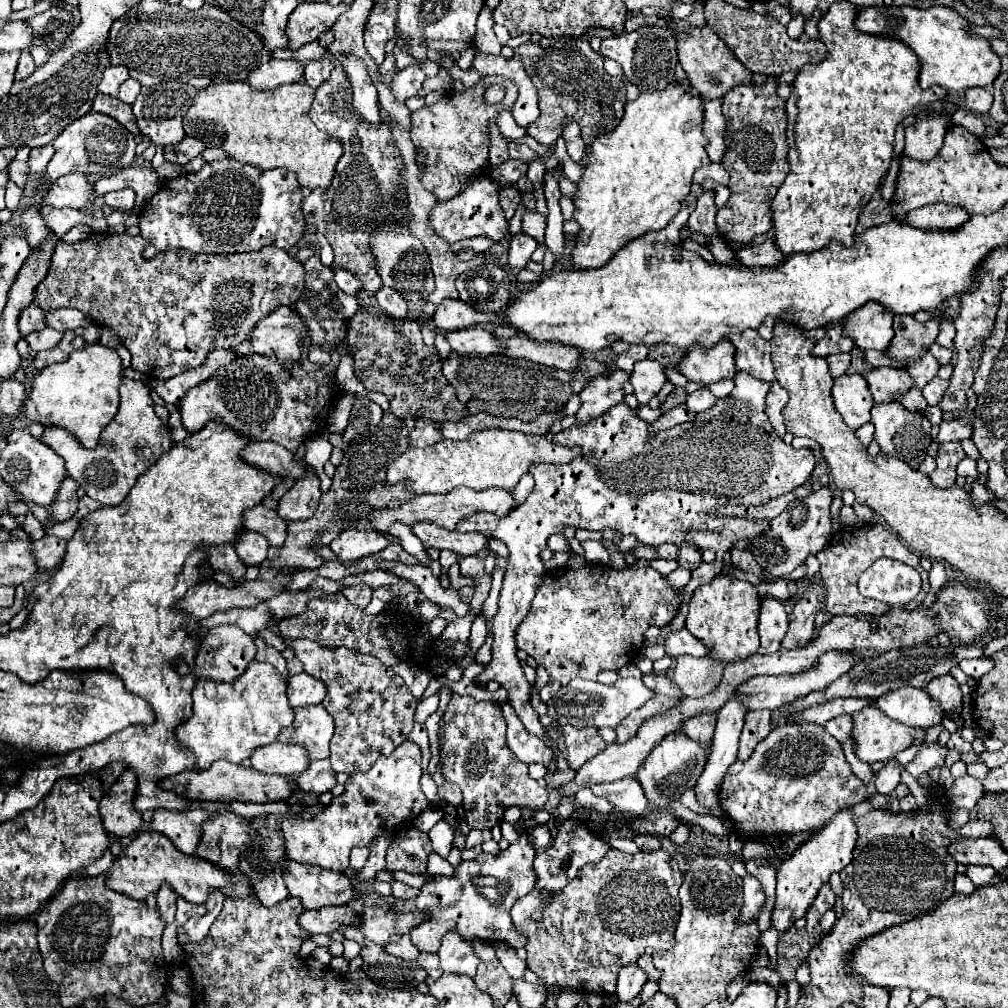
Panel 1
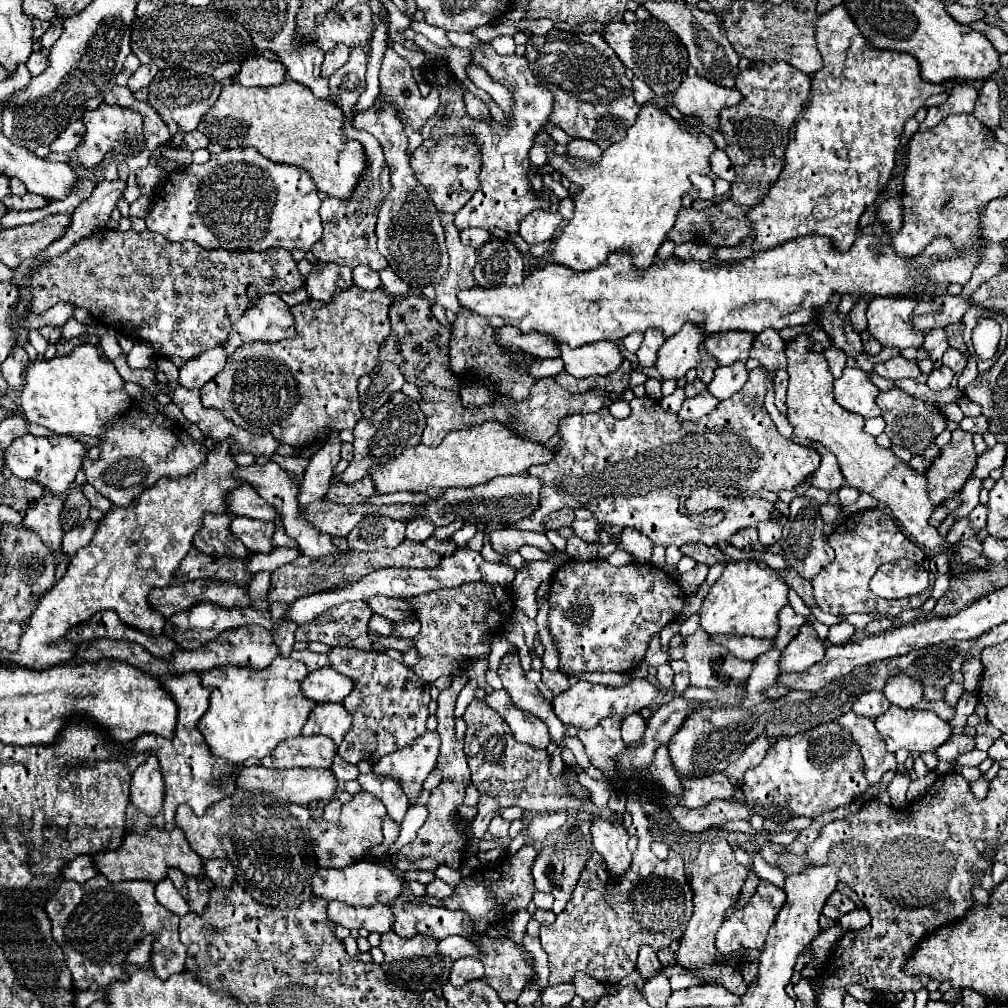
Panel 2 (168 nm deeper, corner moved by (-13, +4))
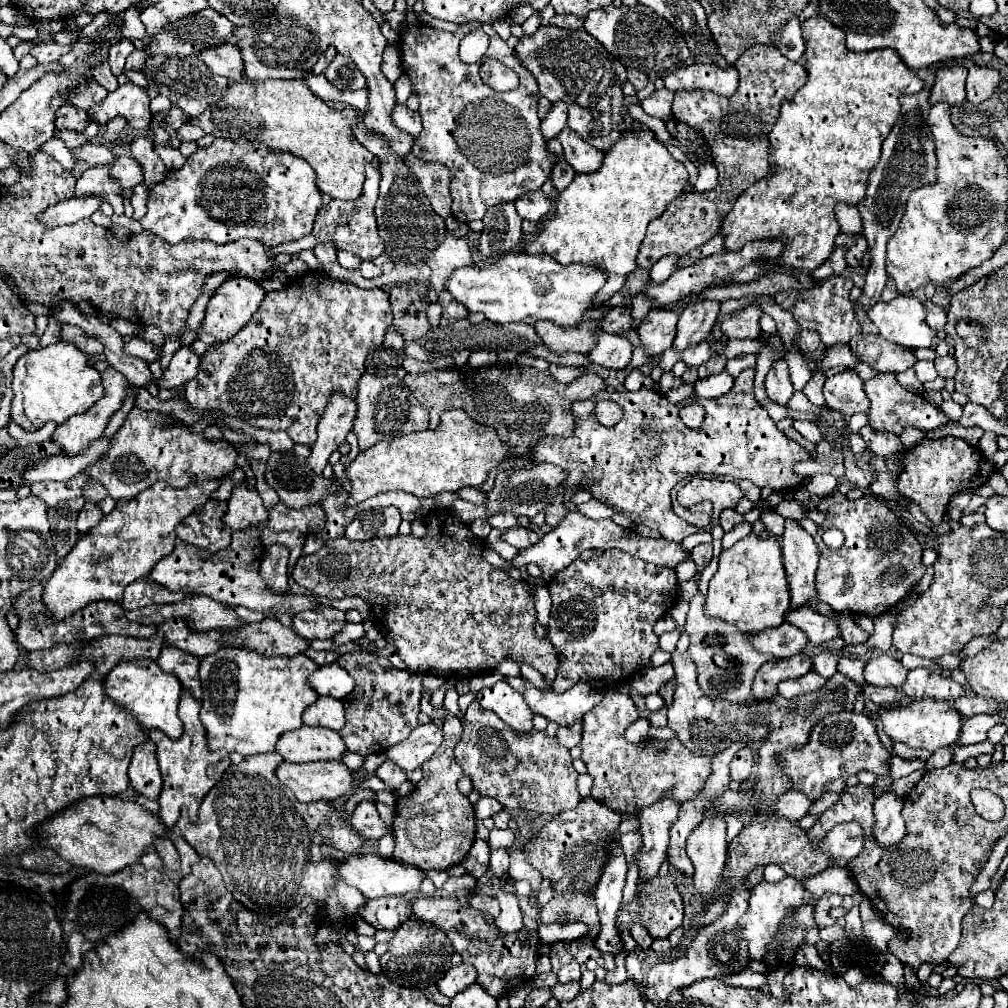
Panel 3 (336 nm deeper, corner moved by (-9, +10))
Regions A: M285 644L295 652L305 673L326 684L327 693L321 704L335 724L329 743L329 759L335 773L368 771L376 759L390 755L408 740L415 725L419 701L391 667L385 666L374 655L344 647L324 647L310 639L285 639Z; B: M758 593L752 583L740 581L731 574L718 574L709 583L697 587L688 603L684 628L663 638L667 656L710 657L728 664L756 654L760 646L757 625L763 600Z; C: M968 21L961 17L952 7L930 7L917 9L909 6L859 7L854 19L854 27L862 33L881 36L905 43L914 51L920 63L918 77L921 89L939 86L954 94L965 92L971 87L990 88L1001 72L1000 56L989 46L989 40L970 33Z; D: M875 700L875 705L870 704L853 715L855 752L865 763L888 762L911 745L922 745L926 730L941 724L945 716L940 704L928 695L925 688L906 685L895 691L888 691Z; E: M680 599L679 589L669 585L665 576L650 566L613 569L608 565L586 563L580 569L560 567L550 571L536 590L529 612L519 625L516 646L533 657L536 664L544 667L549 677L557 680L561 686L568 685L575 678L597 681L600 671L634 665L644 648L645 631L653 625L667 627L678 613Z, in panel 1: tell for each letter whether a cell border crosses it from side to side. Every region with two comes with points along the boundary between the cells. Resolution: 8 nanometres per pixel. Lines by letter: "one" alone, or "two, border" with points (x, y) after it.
A: one
B: two, border (685, 625), (688, 630), (710, 649), (710, 656)
C: one
D: two, border (875, 706), (878, 706), (890, 718), (905, 724), (922, 727), (925, 730)
E: one

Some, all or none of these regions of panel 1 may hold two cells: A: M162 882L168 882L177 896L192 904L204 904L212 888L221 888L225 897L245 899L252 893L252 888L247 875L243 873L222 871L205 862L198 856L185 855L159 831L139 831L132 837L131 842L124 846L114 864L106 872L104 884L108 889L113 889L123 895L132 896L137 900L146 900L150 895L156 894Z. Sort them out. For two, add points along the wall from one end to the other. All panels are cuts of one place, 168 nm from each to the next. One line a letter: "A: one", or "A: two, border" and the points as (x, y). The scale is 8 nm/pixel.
A: one

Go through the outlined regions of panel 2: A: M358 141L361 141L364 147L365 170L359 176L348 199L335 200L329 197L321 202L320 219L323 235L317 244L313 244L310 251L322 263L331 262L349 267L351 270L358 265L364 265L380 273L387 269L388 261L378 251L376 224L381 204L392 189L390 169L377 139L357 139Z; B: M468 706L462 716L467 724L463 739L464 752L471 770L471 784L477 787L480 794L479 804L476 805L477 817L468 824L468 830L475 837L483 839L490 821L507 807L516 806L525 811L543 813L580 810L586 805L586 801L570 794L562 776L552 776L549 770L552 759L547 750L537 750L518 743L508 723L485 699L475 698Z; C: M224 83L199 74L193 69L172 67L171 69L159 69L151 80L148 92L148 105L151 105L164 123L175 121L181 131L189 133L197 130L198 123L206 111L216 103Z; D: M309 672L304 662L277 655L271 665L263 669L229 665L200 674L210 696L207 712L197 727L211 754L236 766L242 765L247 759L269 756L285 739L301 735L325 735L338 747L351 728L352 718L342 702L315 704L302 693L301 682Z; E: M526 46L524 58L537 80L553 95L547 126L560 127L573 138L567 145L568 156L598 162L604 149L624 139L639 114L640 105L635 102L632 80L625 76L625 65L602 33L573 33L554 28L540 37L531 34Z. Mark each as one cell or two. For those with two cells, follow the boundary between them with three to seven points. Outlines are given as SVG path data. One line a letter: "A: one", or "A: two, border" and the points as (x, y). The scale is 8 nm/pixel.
A: one
B: one
C: one
D: two, border (316, 704), (302, 725), (301, 734)
E: two, border (573, 138), (579, 137), (592, 140), (602, 150)

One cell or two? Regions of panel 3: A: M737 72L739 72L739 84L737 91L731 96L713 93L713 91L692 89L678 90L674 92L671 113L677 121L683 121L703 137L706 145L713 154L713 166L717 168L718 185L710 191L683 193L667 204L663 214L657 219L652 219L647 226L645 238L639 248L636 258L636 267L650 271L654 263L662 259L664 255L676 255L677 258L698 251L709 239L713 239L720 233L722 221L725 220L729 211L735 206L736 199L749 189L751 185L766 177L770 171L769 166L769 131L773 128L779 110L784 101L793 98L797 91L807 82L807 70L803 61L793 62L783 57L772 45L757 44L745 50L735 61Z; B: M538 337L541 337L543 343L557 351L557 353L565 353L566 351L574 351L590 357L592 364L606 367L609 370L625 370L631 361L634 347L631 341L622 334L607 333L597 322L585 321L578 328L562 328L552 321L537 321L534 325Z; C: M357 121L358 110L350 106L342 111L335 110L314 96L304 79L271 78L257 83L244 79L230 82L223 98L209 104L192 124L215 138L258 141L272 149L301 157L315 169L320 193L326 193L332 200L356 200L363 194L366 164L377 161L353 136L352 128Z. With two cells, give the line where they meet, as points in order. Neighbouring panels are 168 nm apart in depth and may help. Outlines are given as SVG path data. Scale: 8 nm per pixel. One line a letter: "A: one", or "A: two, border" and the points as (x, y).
A: one
B: two, border (600, 329), (594, 343), (588, 356)
C: one

